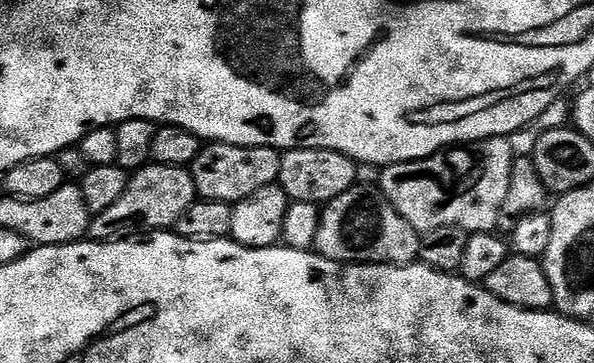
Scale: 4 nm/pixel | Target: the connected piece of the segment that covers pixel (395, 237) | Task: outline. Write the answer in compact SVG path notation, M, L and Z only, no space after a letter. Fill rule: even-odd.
M358 186L339 194L331 203L321 208L321 222L317 235L316 251L340 264L395 264L414 263L421 255L421 236L391 206L380 187Z

